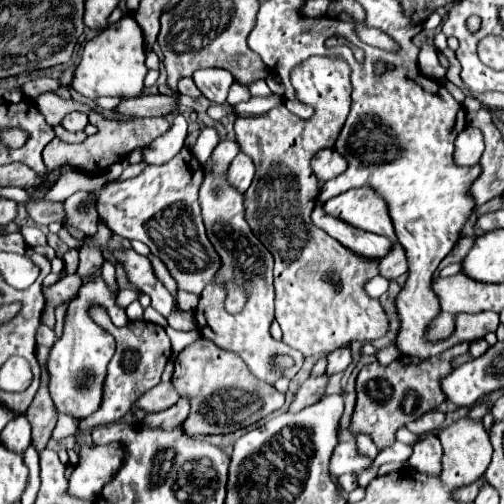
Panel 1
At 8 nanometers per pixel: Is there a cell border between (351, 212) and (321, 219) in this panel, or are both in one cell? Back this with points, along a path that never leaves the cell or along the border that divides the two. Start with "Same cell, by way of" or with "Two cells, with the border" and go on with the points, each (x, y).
Two cells, with the border (323, 204), (326, 213), (329, 213), (332, 217), (346, 221), (346, 223), (358, 229), (383, 235), (393, 242)

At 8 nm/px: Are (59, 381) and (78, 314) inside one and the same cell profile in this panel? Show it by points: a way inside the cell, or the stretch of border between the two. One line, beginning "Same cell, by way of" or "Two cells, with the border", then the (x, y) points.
Same cell, by way of (73, 375)

